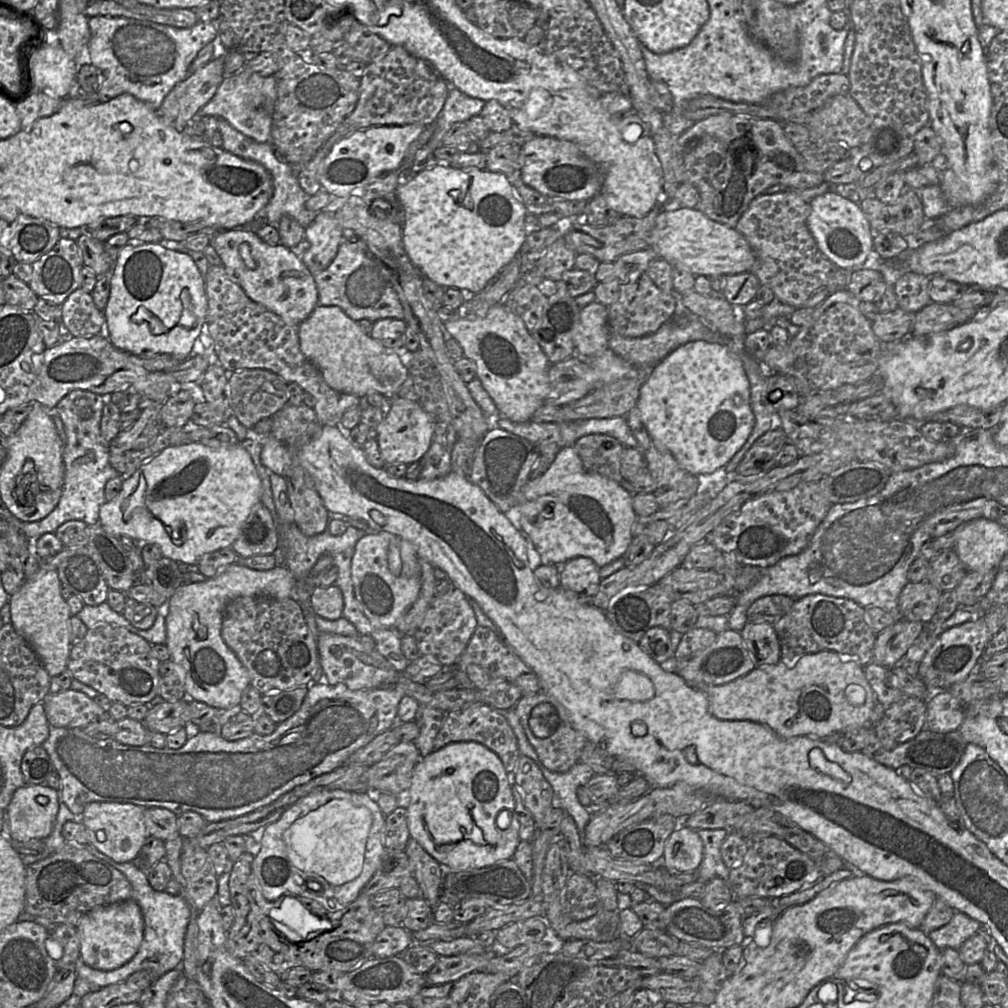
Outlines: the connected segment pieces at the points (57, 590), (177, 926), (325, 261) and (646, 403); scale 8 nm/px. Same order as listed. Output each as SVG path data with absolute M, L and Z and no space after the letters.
M40 568L10 599L11 623L35 651L50 677L60 675L67 668L72 648L72 614L67 600L62 597L61 587L56 570Z
M88 845L87 849L94 856L122 872L130 882L132 886L131 899L140 906L143 914L144 934L135 956L117 969L108 971L94 969L79 957L75 963L76 978L86 980L93 987L93 991L96 991L111 984L126 982L133 973L139 970L149 971L156 980L168 971L179 967L184 957L184 939L187 926L197 911L192 908L182 893L171 895L166 891L154 890L149 884L146 871L133 862L118 863L92 845Z
M319 212L315 220L306 227L305 239L306 251L303 255L302 261L314 276L314 274L321 272L329 266L335 258L339 246L344 240L342 228L335 216L335 212Z
M705 340L682 344L658 362L640 388L636 407L651 439L659 441L685 470L695 476L723 472L723 467L746 442L754 425L750 385L742 362L725 344Z

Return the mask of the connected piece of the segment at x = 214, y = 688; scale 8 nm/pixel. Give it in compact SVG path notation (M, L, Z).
M233 563L213 578L207 578L203 582L183 584L175 591L169 599L169 611L166 616L166 645L170 651L171 660L185 671L188 700L204 702L220 710L227 710L240 703L244 690L250 686L250 677L247 669L221 636L225 608L230 601L240 596L264 596L277 600L293 598L295 585L296 579L293 573L284 565L259 571L246 565Z

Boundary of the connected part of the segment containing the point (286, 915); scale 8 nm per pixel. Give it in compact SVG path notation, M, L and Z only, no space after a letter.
M285 896L280 899L282 899L280 907L271 912L271 918L300 936L301 942L331 930L332 923L330 921L319 919L313 915L296 897Z

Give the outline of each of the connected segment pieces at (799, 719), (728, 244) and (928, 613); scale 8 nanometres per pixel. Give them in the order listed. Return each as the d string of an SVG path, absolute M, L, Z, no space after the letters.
M828 650L802 655L794 662L781 660L777 664L755 667L748 674L724 685L701 683L695 688L706 694L708 710L715 718L763 724L784 739L795 736L821 739L833 732L846 733L868 726L877 700L864 675L863 666L852 657Z
M680 207L676 210L662 210L656 218L655 226L649 236L649 247L659 256L673 263L682 264L693 275L727 275L751 271L756 256L744 236L733 227L708 218L697 208Z
M908 581L898 598L901 617L928 624L936 613L941 593L928 581Z

